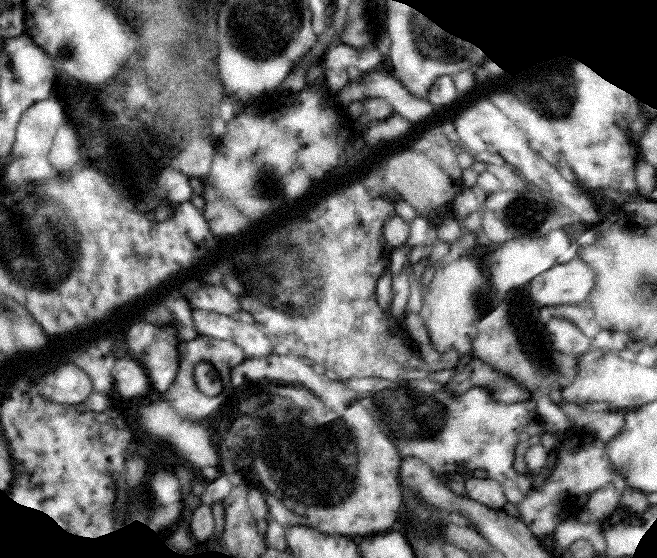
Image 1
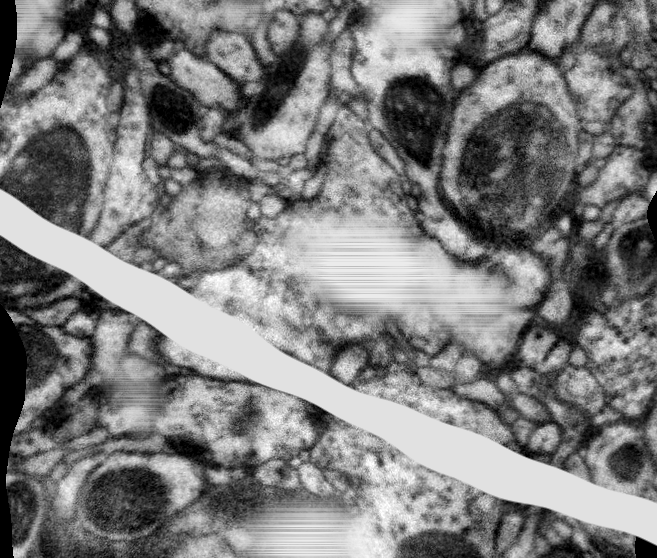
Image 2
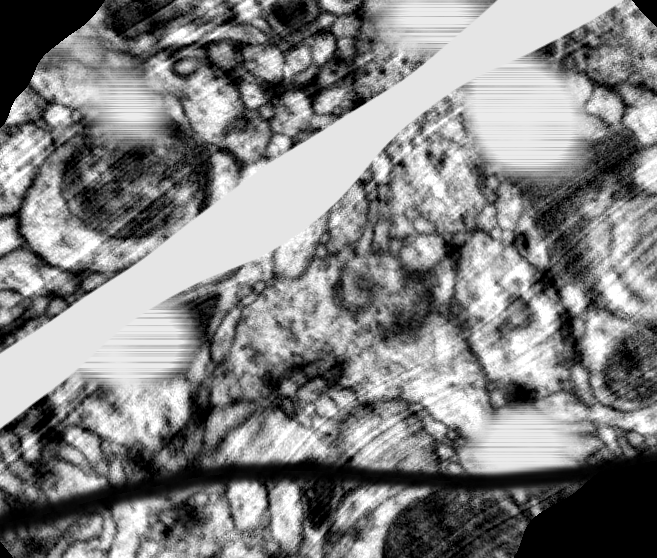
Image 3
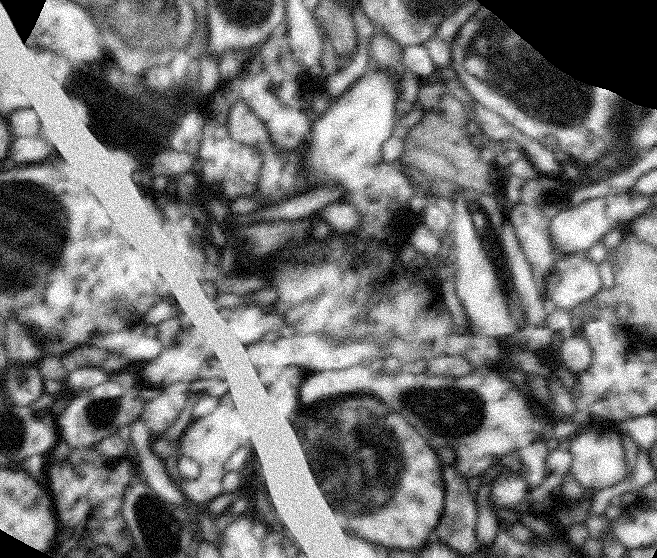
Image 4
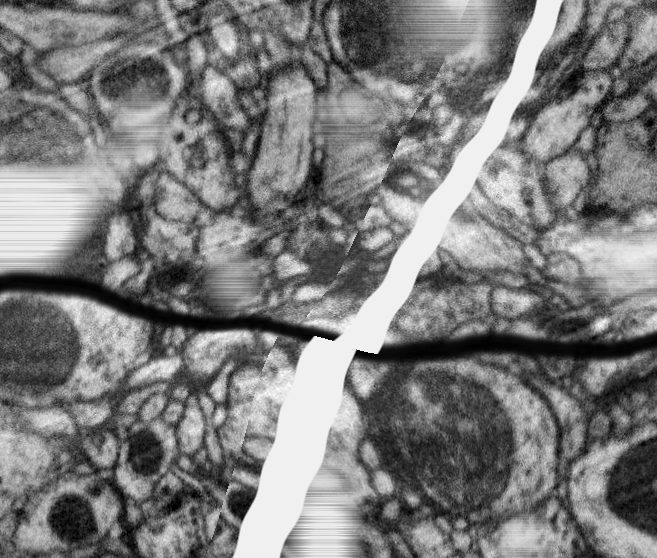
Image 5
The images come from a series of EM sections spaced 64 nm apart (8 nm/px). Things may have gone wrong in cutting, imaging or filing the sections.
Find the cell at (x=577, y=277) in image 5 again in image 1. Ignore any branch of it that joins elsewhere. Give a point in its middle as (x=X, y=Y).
(x=568, y=340)

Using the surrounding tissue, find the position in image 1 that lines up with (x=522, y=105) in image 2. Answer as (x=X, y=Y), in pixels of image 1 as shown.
(x=355, y=491)

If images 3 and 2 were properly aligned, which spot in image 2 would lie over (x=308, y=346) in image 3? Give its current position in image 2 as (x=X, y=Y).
(x=332, y=207)

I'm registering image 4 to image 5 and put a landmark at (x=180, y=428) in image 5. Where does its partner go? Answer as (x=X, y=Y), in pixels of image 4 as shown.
(x=156, y=402)

